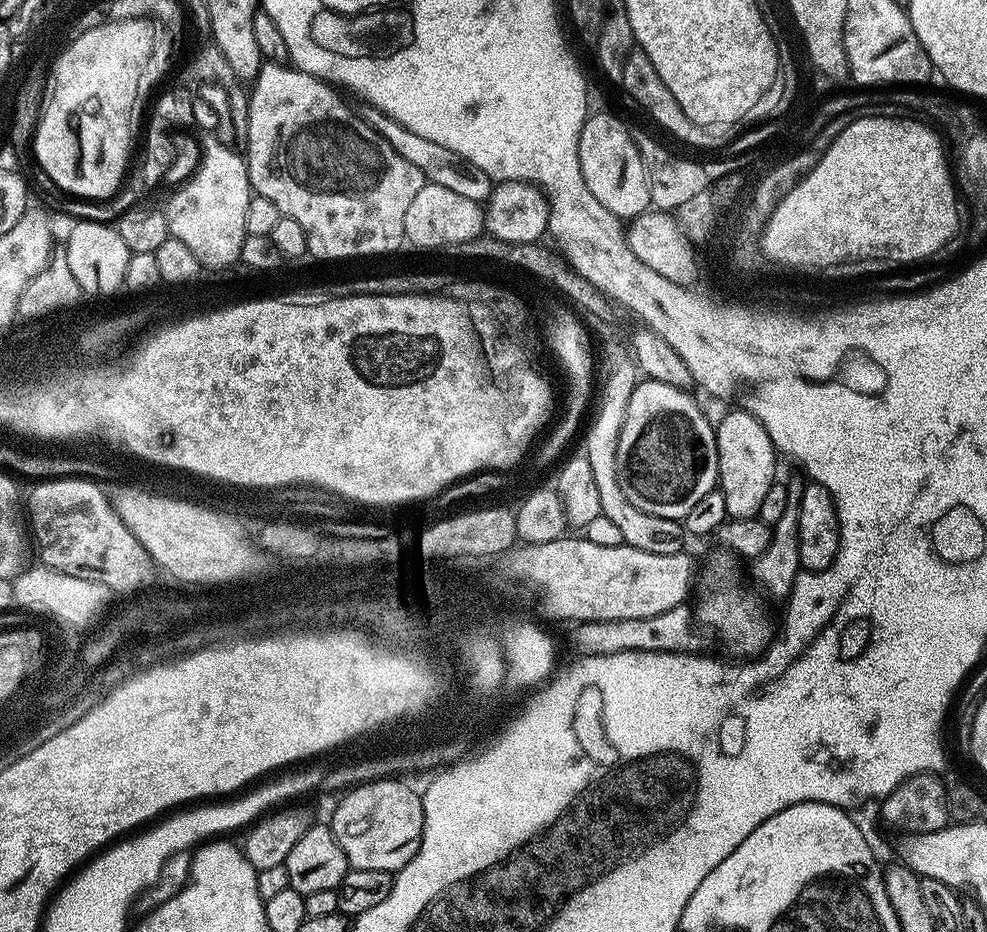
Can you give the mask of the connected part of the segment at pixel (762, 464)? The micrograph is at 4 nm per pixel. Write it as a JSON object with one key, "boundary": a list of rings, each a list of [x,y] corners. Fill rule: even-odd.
{"boundary":[[[732,410],[715,425],[716,449],[718,450],[718,489],[725,498],[725,510],[732,520],[759,517],[762,501],[773,481],[777,479],[778,453],[772,445],[770,434],[749,412]]]}

